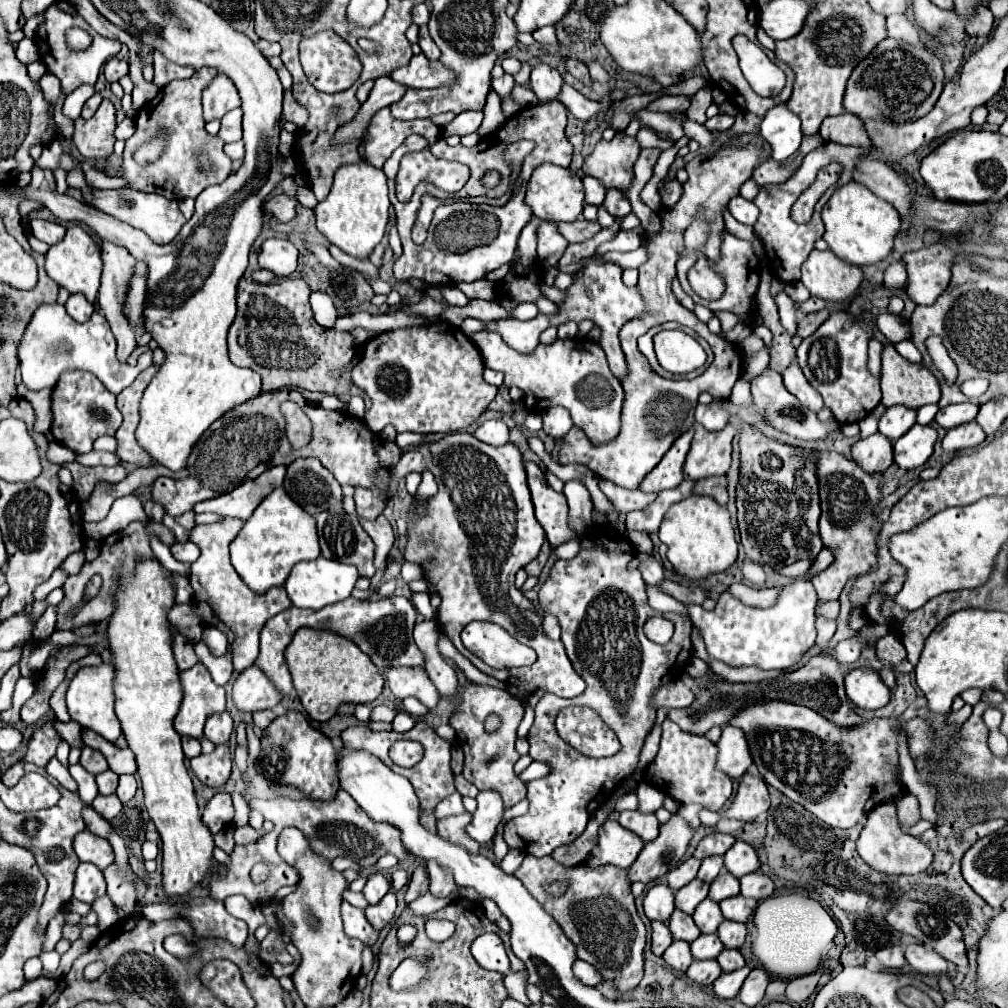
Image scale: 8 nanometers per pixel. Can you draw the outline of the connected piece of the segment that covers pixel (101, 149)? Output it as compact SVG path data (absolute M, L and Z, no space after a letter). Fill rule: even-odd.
M103 99L97 113L91 119L75 119L73 143L79 153L89 159L107 159L113 153L115 143L115 107L109 99Z

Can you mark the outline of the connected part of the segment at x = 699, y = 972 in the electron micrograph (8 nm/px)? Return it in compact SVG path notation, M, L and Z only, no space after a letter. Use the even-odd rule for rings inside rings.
M693 961L685 975L687 975L693 983L711 985L711 983L721 975L721 967L717 965L717 961Z

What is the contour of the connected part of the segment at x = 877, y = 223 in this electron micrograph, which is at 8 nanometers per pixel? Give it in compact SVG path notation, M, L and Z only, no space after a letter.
M855 181L839 187L831 195L831 199L825 203L821 211L821 217L825 223L823 239L827 241L829 249L839 259L855 263L859 267L883 261L893 249L893 239L901 227L901 217L897 209L881 197L873 195L865 185L859 185Z

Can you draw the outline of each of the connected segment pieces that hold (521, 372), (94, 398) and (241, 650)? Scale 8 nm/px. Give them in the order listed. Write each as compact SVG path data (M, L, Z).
M471 333L469 335L473 339L473 343L479 347L483 361L489 369L497 369L505 373L505 385L507 387L519 387L523 389L523 393L527 395L527 409L531 403L531 409L537 413L543 413L543 409L549 409L553 405L561 405L565 409L569 409L573 423L585 431L585 435L591 439L591 443L599 445L599 443L607 443L611 437L615 437L615 433L619 433L619 421L621 421L621 405L623 405L623 389L619 379L615 379L615 375L611 373L605 353L601 349L599 343L585 339L579 341L577 339L557 339L550 345L539 345L533 353L523 355L523 353L515 353L513 349L509 349L507 345L503 345L503 339L497 333Z
M71 371L59 377L51 395L51 411L53 411L51 433L55 441L69 447L75 453L89 453L97 437L115 435L123 421L121 411L115 405L115 395L107 391L105 385L93 373L83 371Z
M225 519L213 525L197 525L191 531L191 541L201 549L201 557L191 565L191 587L195 591L195 603L199 607L199 615L207 625L227 633L235 661L235 673L241 673L255 663L259 655L259 633L265 621L291 607L291 601L283 587L275 587L263 595L253 593L233 569L229 561L229 543L235 539L241 527L241 519Z

